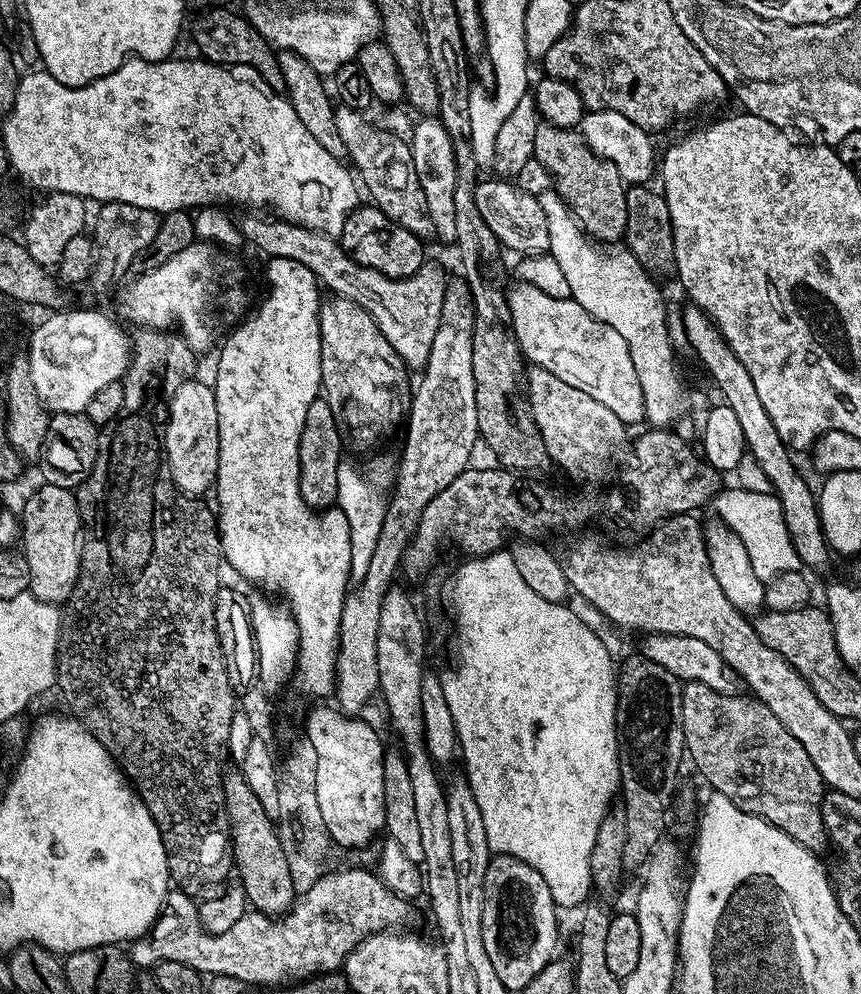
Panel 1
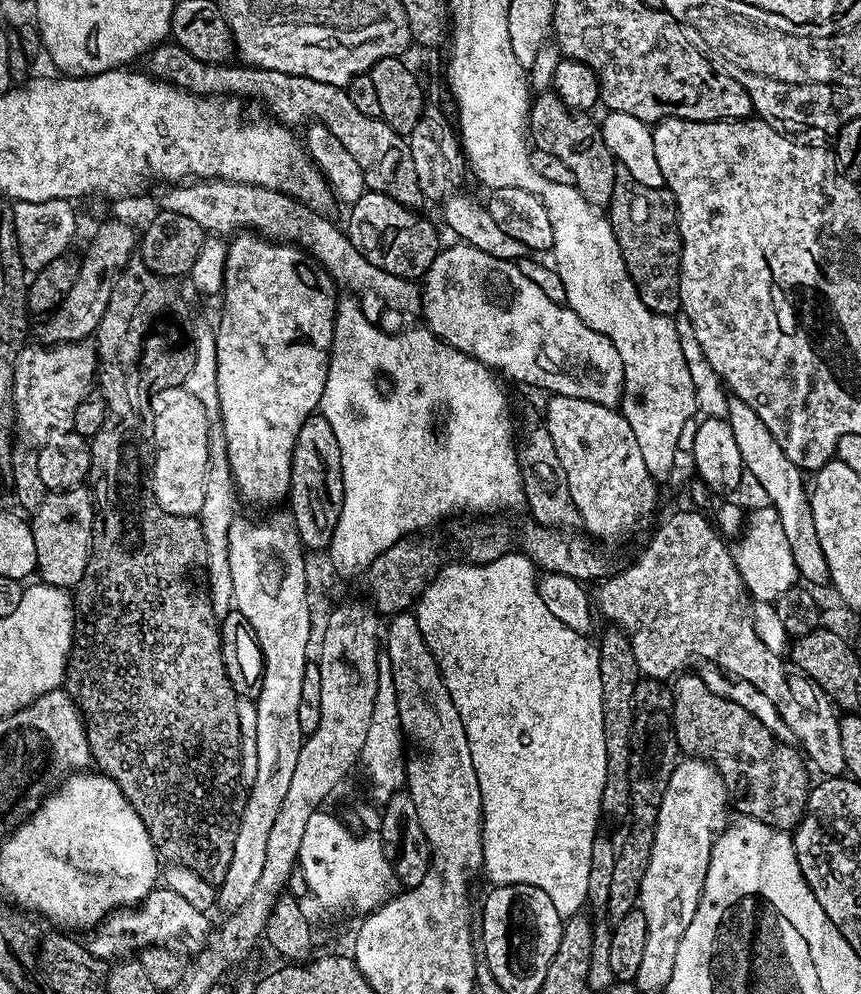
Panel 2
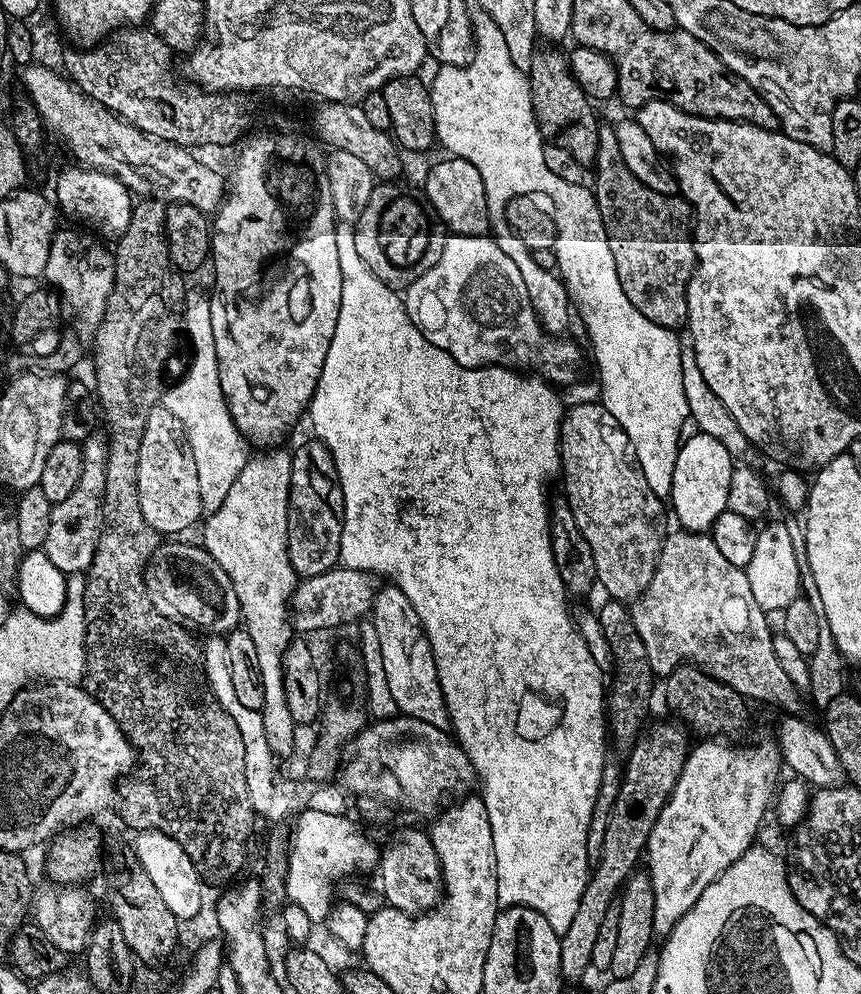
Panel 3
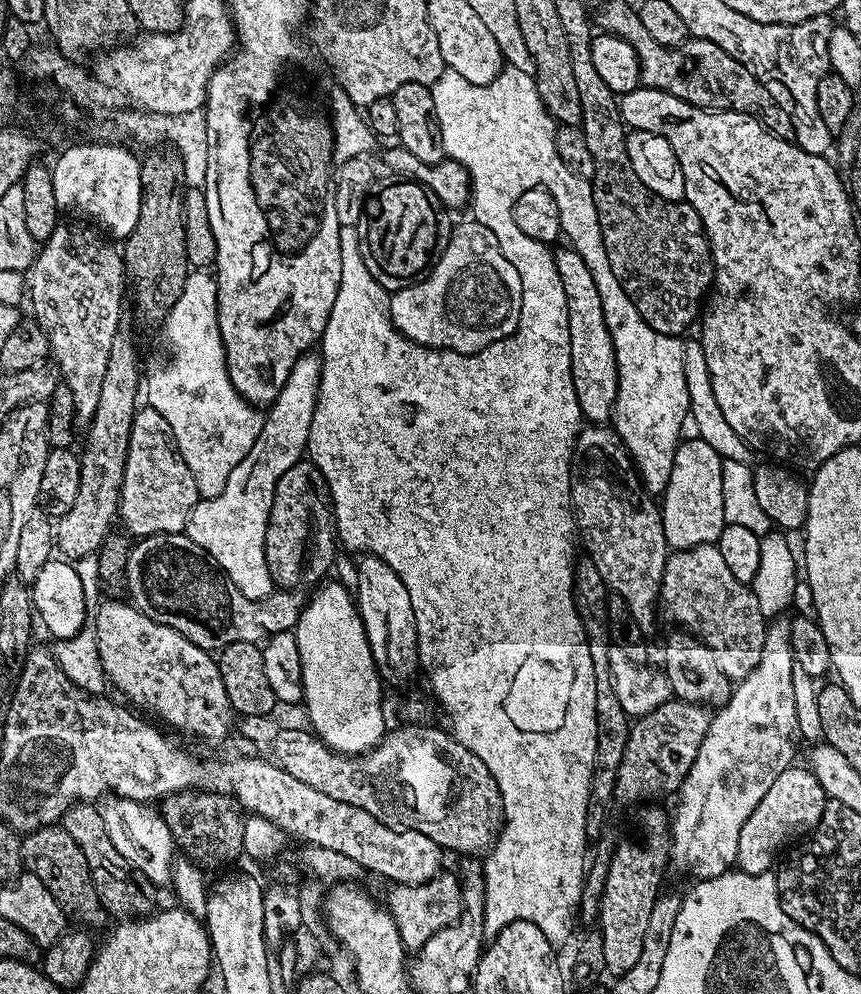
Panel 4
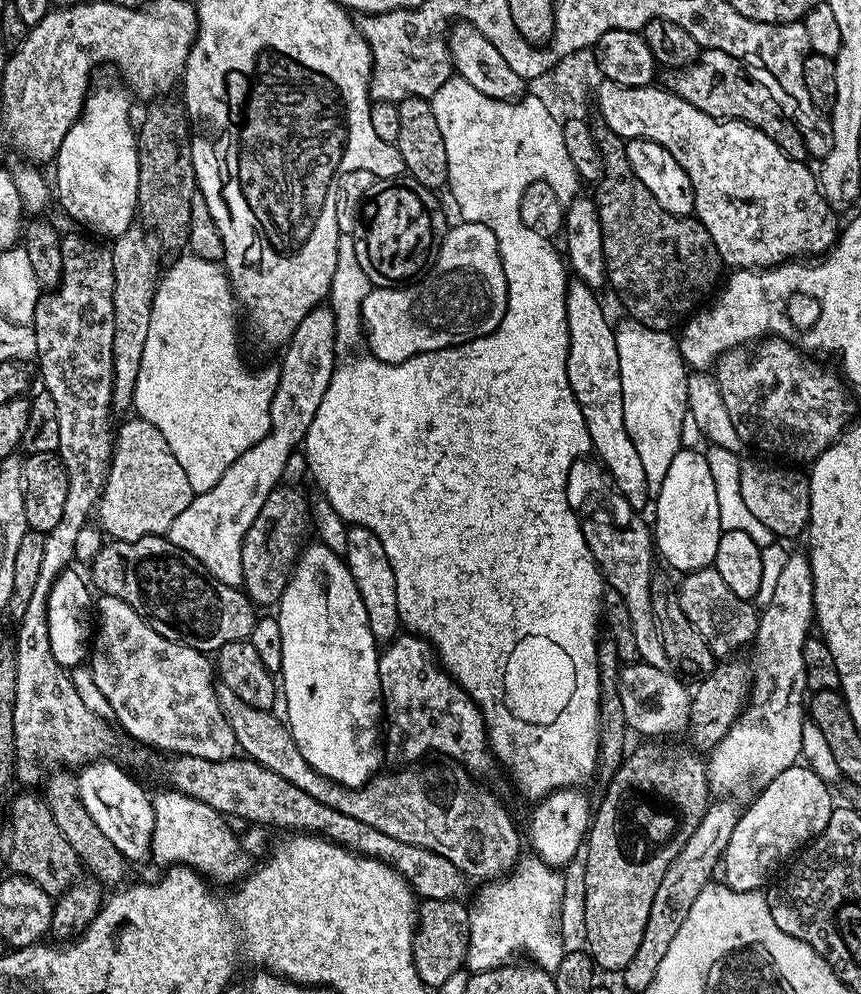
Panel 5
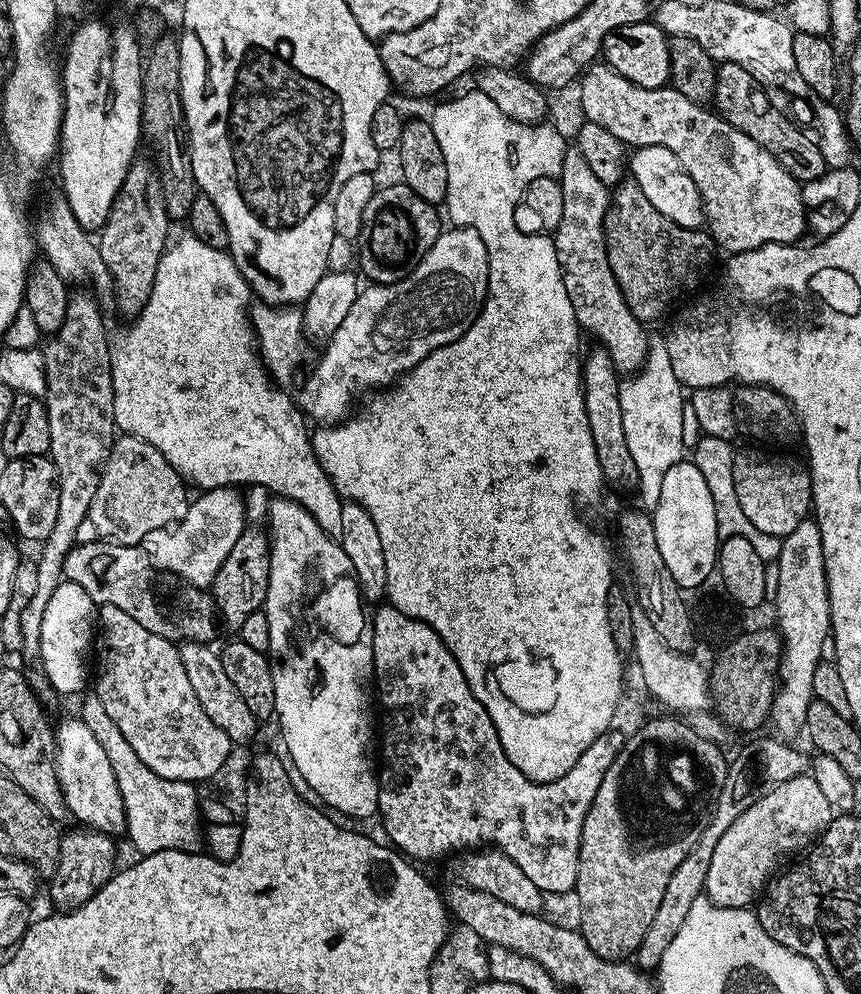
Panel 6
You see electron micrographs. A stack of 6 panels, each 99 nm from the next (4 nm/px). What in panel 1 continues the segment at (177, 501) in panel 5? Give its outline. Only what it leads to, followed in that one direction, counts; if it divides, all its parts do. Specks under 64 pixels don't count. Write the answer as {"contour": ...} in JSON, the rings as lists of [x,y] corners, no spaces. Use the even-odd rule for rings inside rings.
{"contour":[[[200,378],[188,380],[173,394],[168,401],[168,418],[164,425],[164,454],[166,467],[172,477],[172,483],[183,495],[189,498],[203,497],[203,492],[216,483],[218,470],[218,402],[216,389],[211,383],[203,384]]]}

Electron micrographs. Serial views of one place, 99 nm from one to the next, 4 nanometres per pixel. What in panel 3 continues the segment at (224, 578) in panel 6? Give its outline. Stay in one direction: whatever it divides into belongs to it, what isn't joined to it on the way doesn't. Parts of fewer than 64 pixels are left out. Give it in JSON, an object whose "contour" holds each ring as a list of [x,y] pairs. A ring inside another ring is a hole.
{"contour":[[[318,438],[311,439],[292,452],[288,495],[288,553],[292,568],[300,578],[337,567],[344,521],[342,486],[334,458]]]}

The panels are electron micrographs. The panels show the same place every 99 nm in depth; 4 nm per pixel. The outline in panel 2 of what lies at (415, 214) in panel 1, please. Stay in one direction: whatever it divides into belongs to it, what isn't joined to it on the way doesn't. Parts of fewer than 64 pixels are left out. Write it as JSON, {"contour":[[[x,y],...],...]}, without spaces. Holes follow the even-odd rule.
{"contour":[[[165,42],[156,45],[147,53],[147,71],[157,80],[166,80],[185,88],[187,92],[195,92],[197,96],[218,96],[221,98],[245,98],[257,96],[275,119],[289,125],[303,125],[305,121],[320,123],[330,130],[330,134],[338,137],[338,142],[350,150],[350,154],[362,166],[364,187],[369,192],[381,192],[394,202],[402,202],[402,206],[419,209],[425,203],[425,198],[418,186],[417,171],[414,170],[414,160],[411,158],[407,139],[399,136],[387,122],[379,116],[362,114],[362,110],[350,102],[347,87],[339,88],[330,82],[314,82],[314,78],[282,74],[278,70],[239,66],[231,68],[231,63],[207,64],[194,54],[182,50],[175,42]]]}

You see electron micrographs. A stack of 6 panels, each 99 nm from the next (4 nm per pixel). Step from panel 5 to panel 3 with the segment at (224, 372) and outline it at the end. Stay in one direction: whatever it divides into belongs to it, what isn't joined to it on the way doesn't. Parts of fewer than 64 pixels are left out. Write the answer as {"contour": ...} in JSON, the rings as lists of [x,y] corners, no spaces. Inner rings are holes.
{"contour":[[[207,295],[187,297],[184,306],[183,327],[188,328],[192,348],[196,357],[188,368],[188,373],[162,396],[162,406],[182,422],[186,443],[194,454],[194,466],[198,466],[198,494],[200,506],[205,513],[218,510],[234,486],[234,478],[248,465],[249,445],[238,430],[228,409],[222,386],[218,382],[218,362],[214,354],[214,330],[210,330],[210,299]]]}

